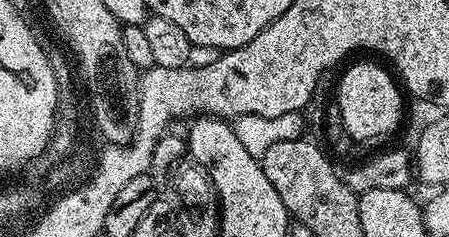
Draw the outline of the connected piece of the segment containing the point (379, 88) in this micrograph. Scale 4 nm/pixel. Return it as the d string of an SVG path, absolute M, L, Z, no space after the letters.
M353 63L342 73L337 83L335 110L341 115L345 132L358 144L368 139L381 139L391 134L401 123L403 91L398 80L386 71L377 63Z

